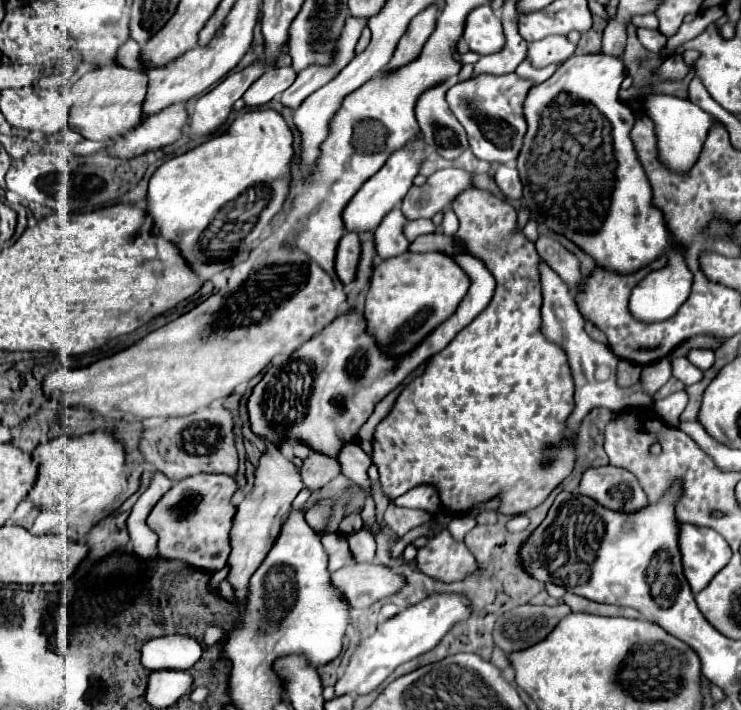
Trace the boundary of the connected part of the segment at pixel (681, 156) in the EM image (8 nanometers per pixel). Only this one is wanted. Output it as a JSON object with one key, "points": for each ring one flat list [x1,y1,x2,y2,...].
{"points":[[648,96,644,100,646,114,654,120,656,124,656,136,658,136,658,150,662,162,670,166,672,170,684,172,688,170,696,160,702,150,702,144,710,132,710,128,716,124,716,118,704,112,700,106,692,104,690,100,682,100,676,96]]}

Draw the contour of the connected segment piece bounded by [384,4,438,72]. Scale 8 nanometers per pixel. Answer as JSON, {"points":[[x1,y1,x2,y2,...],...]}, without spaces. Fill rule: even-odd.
{"points":[[436,4,422,10,418,14,418,18,414,18,406,30,406,34,400,38,396,52,392,56,392,60,386,64,384,72,396,70,398,66,406,66,406,62,412,62,414,58,418,58,422,46,426,44,426,38,434,32,434,22,438,18,438,8]]}

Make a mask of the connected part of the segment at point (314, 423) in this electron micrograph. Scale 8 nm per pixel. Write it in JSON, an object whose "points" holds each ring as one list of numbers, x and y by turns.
{"points":[[466,253,452,254,452,258,458,260,470,278,468,294,458,310,410,350,406,358,386,358,386,354,378,350,374,338,366,334,366,318,362,310,350,310,350,320,330,322,320,334,302,344,284,366,272,366,266,370,246,402,252,432,264,442,274,434,282,434,288,436,288,440,302,442,312,450,338,458,340,448,358,436,358,430,370,418,374,406,398,388,422,362,444,350,452,338,490,304,496,282,484,263]]}

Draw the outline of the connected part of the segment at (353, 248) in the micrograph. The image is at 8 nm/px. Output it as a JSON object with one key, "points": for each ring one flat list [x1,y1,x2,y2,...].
{"points":[[344,234,336,254,336,274,344,284,354,280,354,270,358,270,358,258,362,252,362,244,358,234]]}

